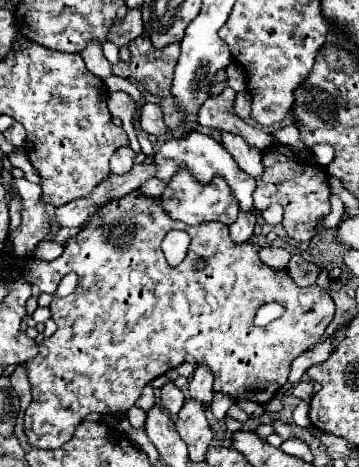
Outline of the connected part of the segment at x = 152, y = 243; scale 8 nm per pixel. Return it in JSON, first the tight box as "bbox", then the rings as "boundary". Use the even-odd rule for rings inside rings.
{"bbox":[21,191,335,449],"boundary":[[[139,191],[97,209],[83,225],[81,233],[65,243],[61,257],[53,261],[31,257],[23,263],[21,275],[31,285],[37,285],[41,293],[53,295],[49,309],[51,319],[59,327],[55,335],[39,343],[39,355],[25,365],[33,395],[33,401],[25,411],[25,433],[29,443],[39,449],[57,449],[65,445],[73,437],[75,427],[89,413],[125,415],[147,383],[177,367],[187,355],[193,355],[195,361],[201,361],[211,369],[215,377],[213,391],[231,395],[233,399],[247,395],[245,399],[265,405],[287,383],[293,359],[321,339],[335,313],[333,299],[325,289],[297,287],[287,271],[277,273],[259,259],[259,245],[233,243],[227,225],[203,223],[201,227],[191,227],[171,221],[163,213],[159,199],[143,197]],[[171,229],[187,231],[191,237],[185,263],[177,269],[167,265],[159,247]],[[195,259],[203,259],[205,267],[195,269]],[[71,271],[77,273],[75,291],[67,297],[57,297],[59,281]],[[271,301],[281,303],[285,313],[265,327],[255,327],[253,317],[257,309]]]}

